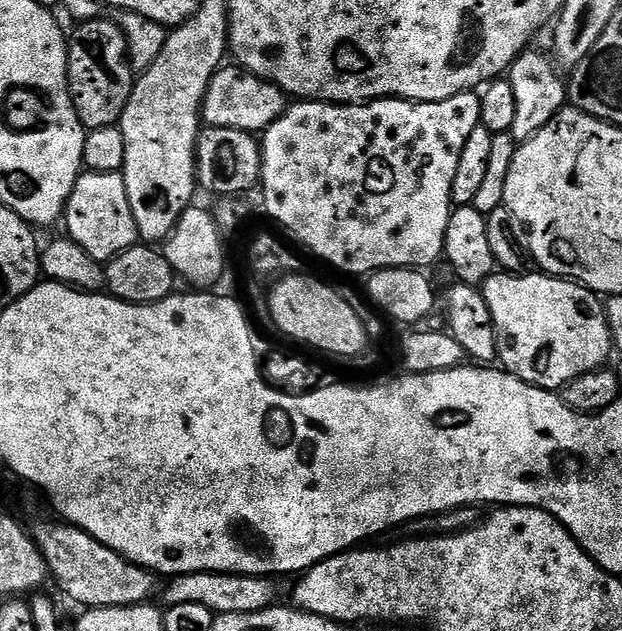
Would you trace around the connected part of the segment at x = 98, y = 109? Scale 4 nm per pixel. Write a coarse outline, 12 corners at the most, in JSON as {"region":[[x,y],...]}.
{"region":[[115,20],[67,38],[68,90],[88,131],[119,122],[134,84]]}

